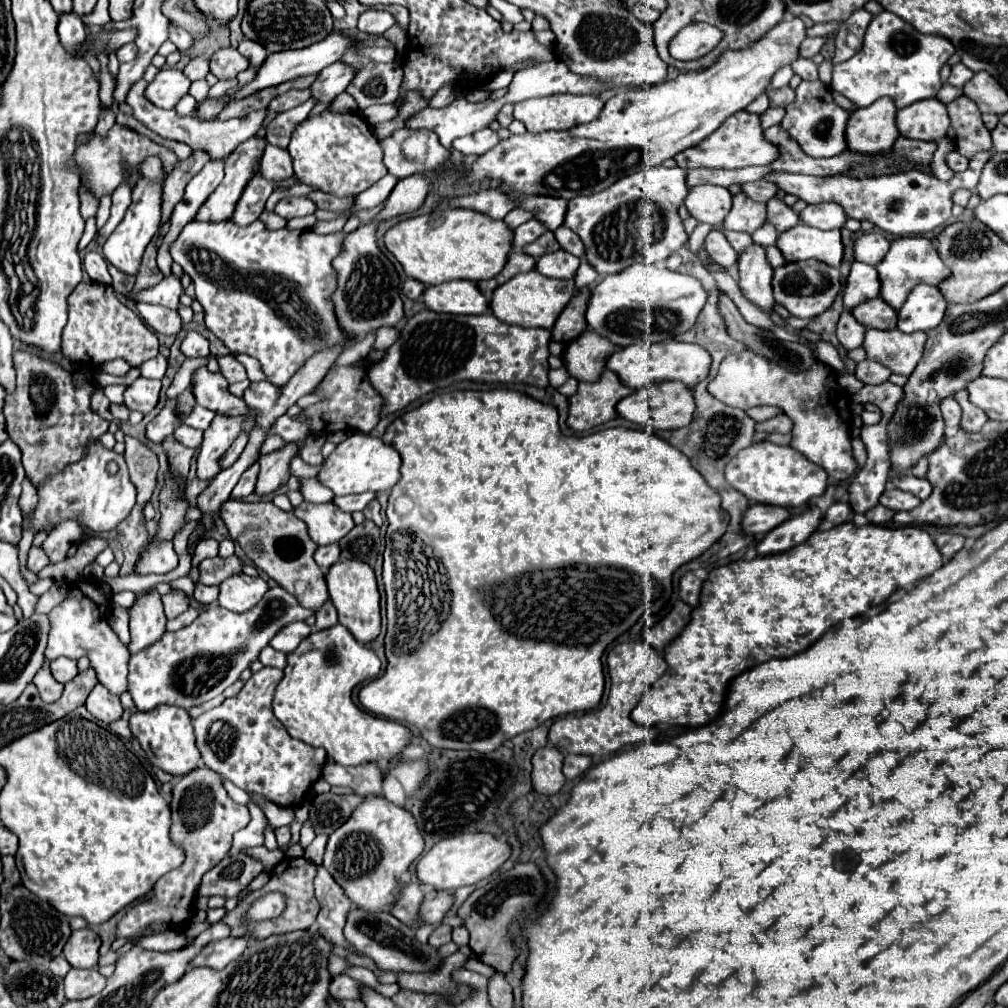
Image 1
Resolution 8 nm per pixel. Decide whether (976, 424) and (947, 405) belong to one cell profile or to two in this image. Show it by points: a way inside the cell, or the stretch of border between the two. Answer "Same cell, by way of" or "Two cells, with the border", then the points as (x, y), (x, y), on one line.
Two cells, with the border (954, 396), (956, 398), (956, 401), (958, 401), (960, 407), (962, 408), (962, 418), (959, 428)

